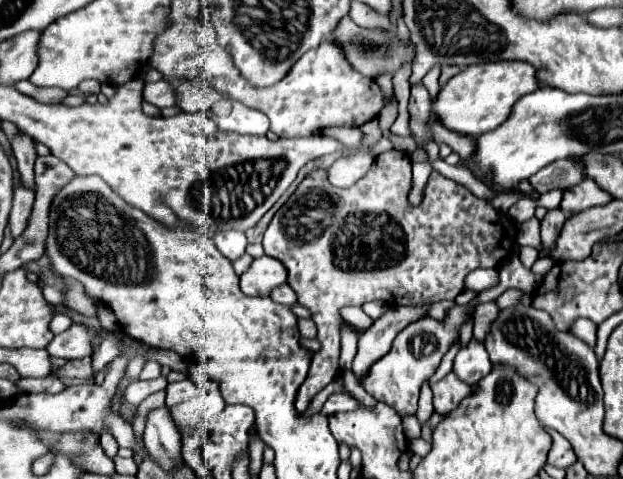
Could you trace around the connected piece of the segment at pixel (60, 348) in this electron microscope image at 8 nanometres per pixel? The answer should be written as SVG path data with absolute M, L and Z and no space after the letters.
M73 324L69 330L57 334L45 348L49 356L73 360L73 358L85 358L93 352L93 340L91 334L79 324Z

